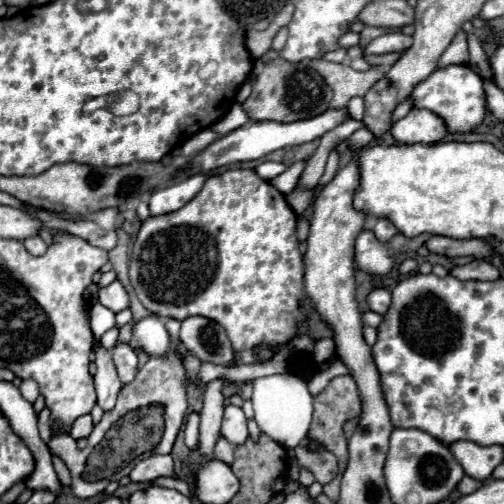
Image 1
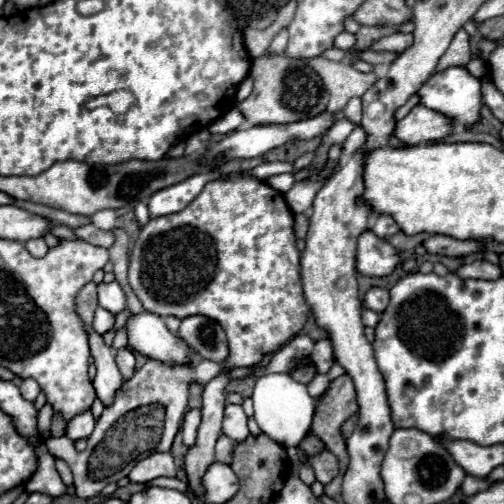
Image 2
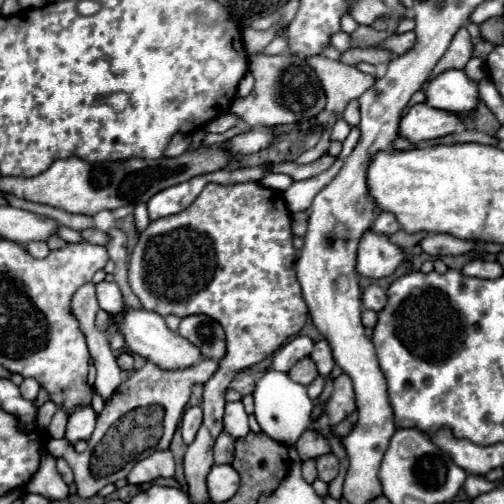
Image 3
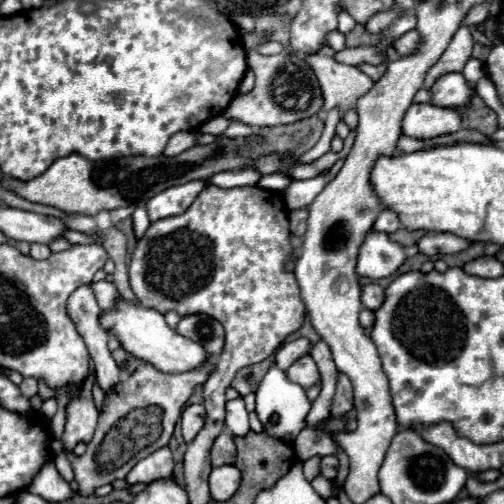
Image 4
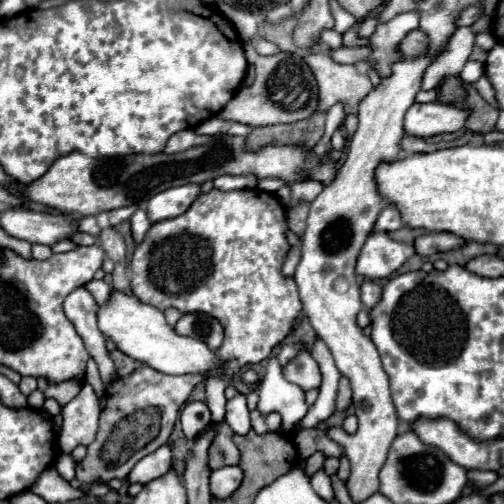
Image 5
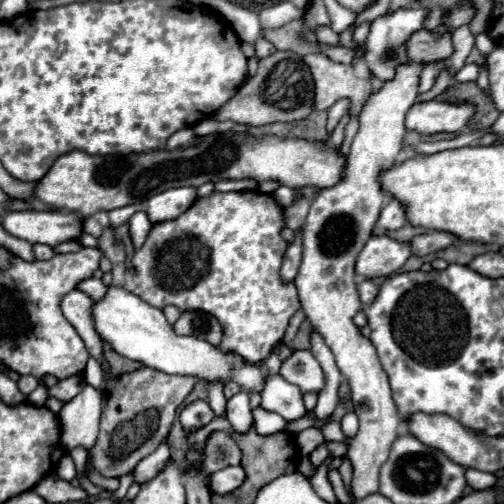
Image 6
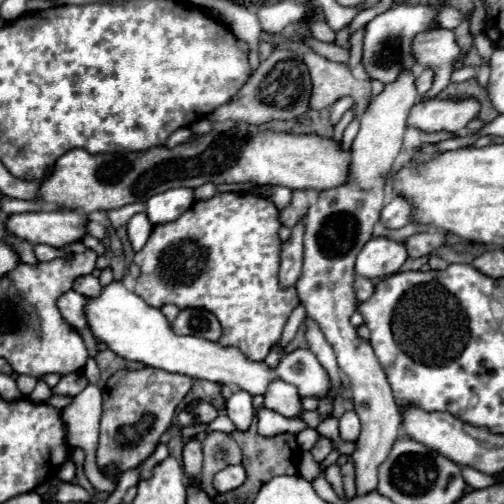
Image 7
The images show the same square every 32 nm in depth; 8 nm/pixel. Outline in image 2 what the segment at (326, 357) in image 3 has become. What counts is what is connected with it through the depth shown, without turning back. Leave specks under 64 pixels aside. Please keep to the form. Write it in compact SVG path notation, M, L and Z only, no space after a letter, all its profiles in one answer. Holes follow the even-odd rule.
M318 340L314 344L314 352L310 354L312 362L316 364L318 372L328 372L332 362L334 362L334 354L332 354L332 342L330 340Z

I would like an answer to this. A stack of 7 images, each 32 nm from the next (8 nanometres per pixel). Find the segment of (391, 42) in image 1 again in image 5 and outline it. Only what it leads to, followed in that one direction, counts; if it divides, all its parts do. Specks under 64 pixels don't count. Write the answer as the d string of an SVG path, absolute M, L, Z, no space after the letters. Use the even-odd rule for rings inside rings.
M412 30L400 44L400 52L406 56L406 58L416 58L424 52L424 46L426 46L426 36L420 32L420 30Z

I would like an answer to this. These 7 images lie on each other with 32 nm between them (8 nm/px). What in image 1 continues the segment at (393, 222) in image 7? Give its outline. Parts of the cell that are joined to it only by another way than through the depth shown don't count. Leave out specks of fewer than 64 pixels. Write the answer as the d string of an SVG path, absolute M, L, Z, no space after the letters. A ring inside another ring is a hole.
M378 220L376 222L376 226L374 226L374 234L376 234L376 238L382 242L382 244L386 244L386 242L390 242L392 240L392 236L396 234L398 230L394 228L394 224L392 222L388 222L388 220Z

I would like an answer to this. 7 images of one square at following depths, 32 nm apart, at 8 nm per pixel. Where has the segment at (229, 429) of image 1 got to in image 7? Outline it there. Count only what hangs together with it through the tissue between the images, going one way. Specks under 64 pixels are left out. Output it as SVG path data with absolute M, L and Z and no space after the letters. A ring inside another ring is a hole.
M244 390L232 394L232 398L226 402L226 414L234 422L236 430L246 432L252 424L254 418L254 408L252 408L252 396Z

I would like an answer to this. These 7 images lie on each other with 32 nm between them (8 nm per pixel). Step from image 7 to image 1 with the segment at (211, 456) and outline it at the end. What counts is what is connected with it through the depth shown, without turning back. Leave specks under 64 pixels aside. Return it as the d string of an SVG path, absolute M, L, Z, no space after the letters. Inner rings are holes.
M218 438L216 448L214 448L214 458L216 460L222 460L222 462L226 462L230 466L234 462L234 446L228 444L228 440Z

